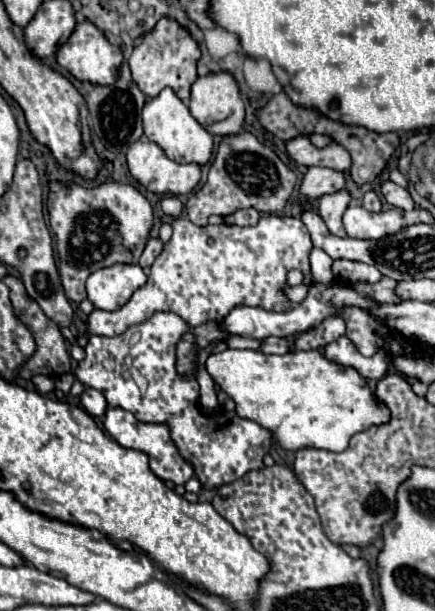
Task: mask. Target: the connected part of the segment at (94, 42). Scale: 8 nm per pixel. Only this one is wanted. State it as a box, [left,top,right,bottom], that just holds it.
[56,20,122,86]

